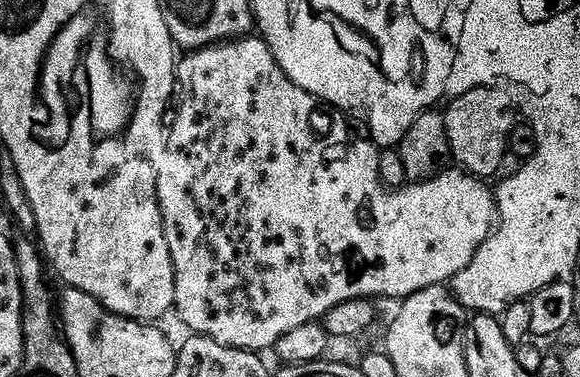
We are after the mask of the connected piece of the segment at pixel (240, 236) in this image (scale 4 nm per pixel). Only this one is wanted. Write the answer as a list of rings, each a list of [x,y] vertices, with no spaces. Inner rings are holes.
[[[248,35],[243,39],[232,39],[227,43],[217,43],[201,48],[191,54],[192,60],[187,68],[190,71],[200,73],[200,81],[196,85],[196,105],[190,105],[194,109],[192,113],[192,129],[210,129],[216,127],[216,137],[228,137],[228,147],[188,147],[188,123],[184,121],[184,135],[170,135],[163,133],[162,119],[156,117],[156,125],[152,125],[152,157],[148,157],[148,165],[152,165],[152,197],[156,197],[156,183],[164,173],[182,173],[184,181],[184,205],[176,205],[170,209],[170,215],[176,211],[184,209],[186,225],[190,235],[186,235],[186,241],[192,241],[192,247],[184,249],[178,247],[172,239],[172,262],[176,272],[176,304],[174,306],[175,316],[180,316],[184,320],[186,330],[193,334],[202,336],[213,336],[220,338],[220,341],[229,344],[258,345],[263,351],[271,350],[279,343],[284,335],[294,331],[295,328],[302,327],[317,322],[325,318],[332,308],[338,307],[344,301],[354,298],[368,297],[375,298],[376,293],[385,293],[388,297],[399,297],[405,299],[413,293],[420,292],[422,287],[429,285],[433,281],[440,281],[450,276],[458,276],[474,259],[474,255],[486,243],[492,230],[496,228],[498,222],[494,219],[492,201],[489,200],[488,193],[476,184],[476,181],[469,180],[468,177],[455,173],[451,167],[445,168],[438,175],[434,185],[417,187],[414,183],[414,213],[400,213],[395,202],[391,202],[391,197],[387,197],[386,192],[382,191],[382,180],[379,175],[380,155],[375,149],[370,149],[367,145],[356,143],[338,144],[337,136],[332,135],[328,141],[329,145],[324,145],[322,138],[312,133],[316,127],[313,123],[312,99],[324,103],[327,102],[334,107],[341,104],[338,95],[326,91],[318,83],[318,75],[313,72],[310,79],[310,88],[302,91],[296,88],[296,84],[284,74],[280,64],[276,62],[276,57],[272,53],[272,48],[264,40],[256,35]]]

